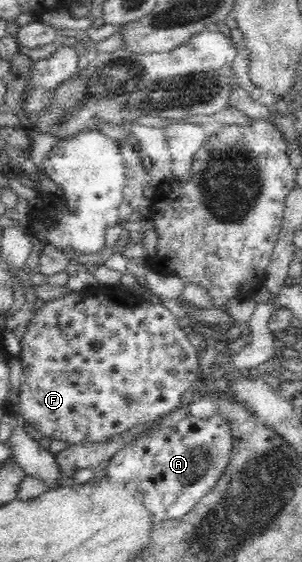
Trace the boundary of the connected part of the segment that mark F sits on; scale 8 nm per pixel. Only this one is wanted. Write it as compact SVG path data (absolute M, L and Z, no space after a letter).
M85 288L81 291L66 294L62 298L46 301L45 304L36 311L30 322L27 323L27 330L20 339L20 353L18 358L22 363L21 392L18 395L18 408L20 408L19 419L24 423L38 428L45 436L47 442L51 439L67 442L70 445L87 442L105 441L115 434L126 432L131 426L140 423L149 423L161 414L174 410L180 402L182 395L189 391L196 383L200 383L201 374L199 372L199 353L197 348L188 339L188 329L178 318L174 317L170 310L160 301L140 300L136 295L126 292L124 298L120 294L110 296L110 290L100 290L100 288Z

